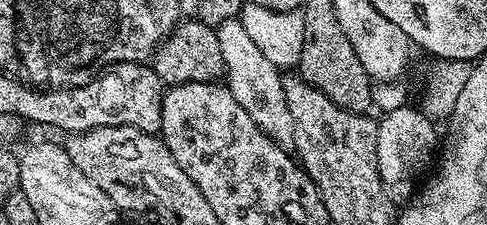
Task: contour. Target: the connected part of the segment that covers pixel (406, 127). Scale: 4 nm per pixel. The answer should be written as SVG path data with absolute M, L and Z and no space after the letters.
M411 105L385 111L379 116L376 124L378 173L382 177L382 185L393 204L407 204L414 194L412 182L420 174L423 176L429 170L434 159L434 152L438 147L436 127L437 124L433 120L425 117L423 110L416 108L415 111Z

